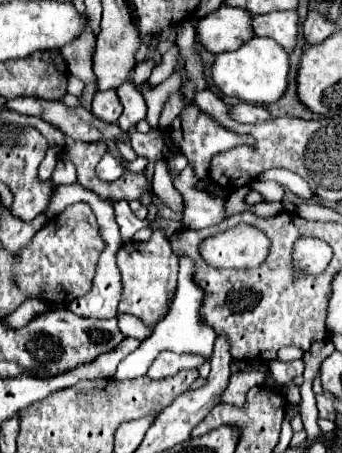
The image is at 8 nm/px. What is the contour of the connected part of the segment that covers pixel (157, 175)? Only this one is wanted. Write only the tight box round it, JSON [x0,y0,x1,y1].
[153,159,183,211]

